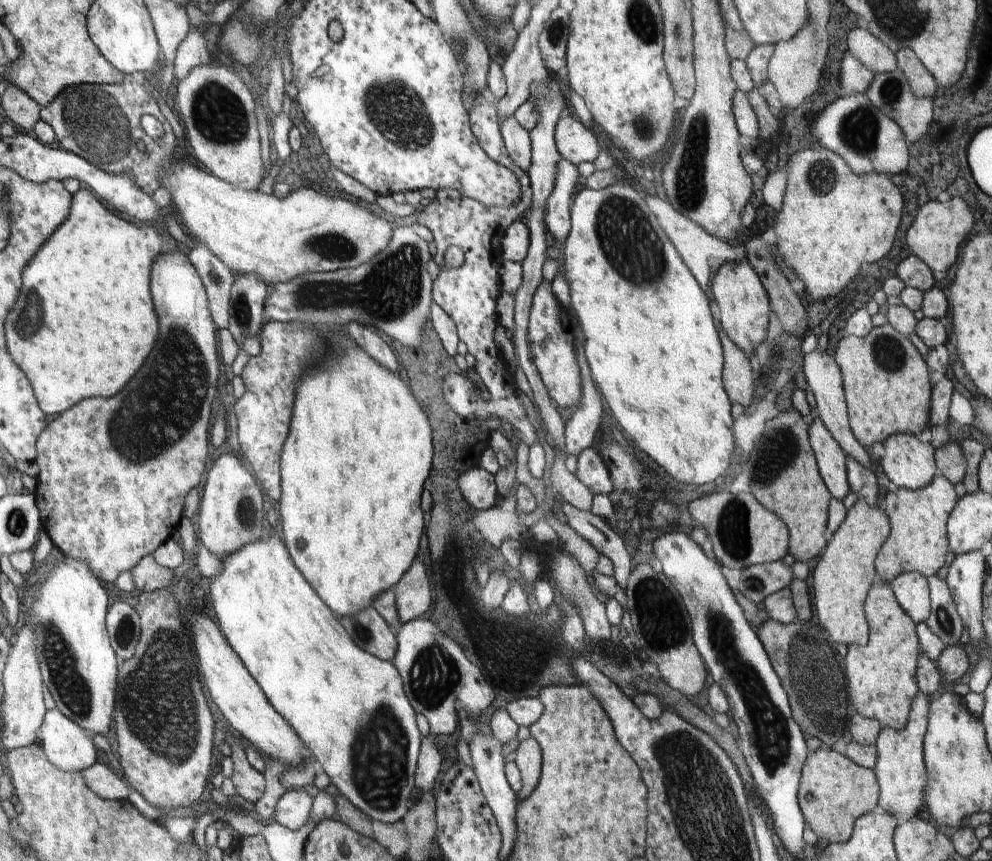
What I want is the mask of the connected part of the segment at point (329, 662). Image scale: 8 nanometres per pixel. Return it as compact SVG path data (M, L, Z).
M271 532L271 538L267 542L259 542L257 540L253 544L247 544L245 548L241 548L239 552L223 558L221 562L223 562L223 570L221 570L219 576L211 578L211 588L209 588L211 594L209 594L209 598L211 598L213 610L217 614L219 630L223 632L225 640L229 642L229 646L233 648L233 652L243 662L245 670L257 682L257 686L261 688L261 692L265 694L265 698L269 700L269 704L275 708L275 712L279 712L281 718L287 720L287 724L301 738L301 742L309 750L309 754L313 754L313 758L319 762L319 766L323 768L323 774L339 790L339 796L347 798L355 808L359 808L363 814L367 814L373 822L381 822L381 824L401 822L403 816L405 816L405 812L407 812L407 802L417 796L415 794L415 770L417 770L417 756L419 756L419 748L421 748L423 736L419 736L419 732L417 732L417 726L415 726L415 714L417 712L413 710L413 706L409 706L409 700L405 696L403 682L401 682L401 676L399 676L397 668L391 662L383 662L383 660L375 658L373 654L367 654L365 650L361 650L349 638L349 634L345 632L345 628L331 614L333 610L329 606L325 606L325 602L317 596L317 592L309 586L309 582L297 570L297 566L289 558L289 552L287 552L285 544L279 542L279 538L275 536L275 532Z

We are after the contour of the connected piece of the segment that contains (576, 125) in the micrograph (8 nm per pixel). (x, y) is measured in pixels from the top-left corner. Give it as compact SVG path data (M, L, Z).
M563 114L555 124L555 148L573 166L579 162L595 162L599 150L603 148L599 138L593 136L577 118L569 118Z

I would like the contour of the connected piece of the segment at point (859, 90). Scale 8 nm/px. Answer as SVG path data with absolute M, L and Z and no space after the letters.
M845 52L845 56L841 58L839 64L839 88L841 88L841 96L853 96L853 94L865 94L869 84L873 82L873 72L869 68L865 68L859 60L855 60L853 54Z

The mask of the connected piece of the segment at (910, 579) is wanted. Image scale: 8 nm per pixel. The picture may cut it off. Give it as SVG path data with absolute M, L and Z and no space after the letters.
M899 574L889 584L901 610L915 622L925 624L931 614L931 598L927 578L921 574Z

